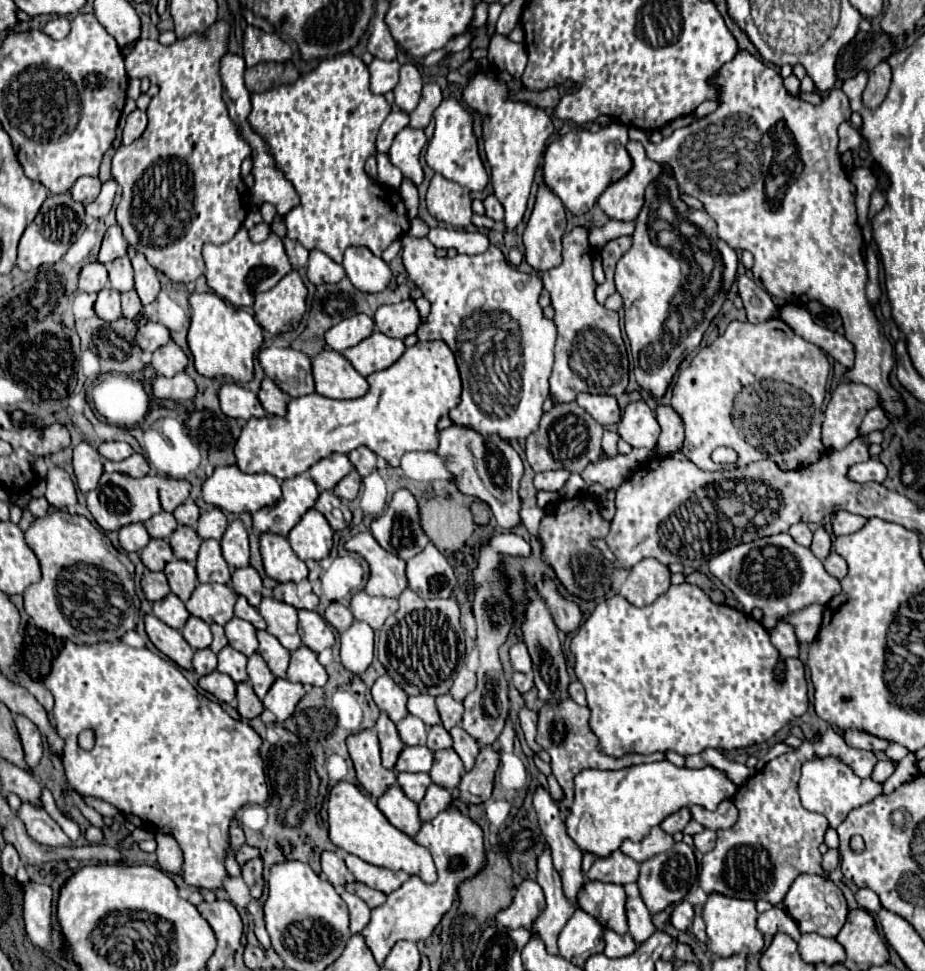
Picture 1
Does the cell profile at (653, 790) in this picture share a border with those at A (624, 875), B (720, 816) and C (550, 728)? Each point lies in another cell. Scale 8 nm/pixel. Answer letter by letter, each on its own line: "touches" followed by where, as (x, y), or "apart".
A: touches (608, 855)
B: touches (707, 808)
C: touches (605, 769)

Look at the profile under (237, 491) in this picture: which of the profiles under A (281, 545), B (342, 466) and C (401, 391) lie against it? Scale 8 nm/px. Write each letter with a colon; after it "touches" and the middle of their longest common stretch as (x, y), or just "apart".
A: apart
B: apart
C: touches (257, 472)

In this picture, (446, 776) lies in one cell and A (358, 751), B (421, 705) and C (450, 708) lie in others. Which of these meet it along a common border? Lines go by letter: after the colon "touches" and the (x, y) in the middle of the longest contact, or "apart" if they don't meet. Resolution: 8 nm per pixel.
A: apart
B: apart
C: apart

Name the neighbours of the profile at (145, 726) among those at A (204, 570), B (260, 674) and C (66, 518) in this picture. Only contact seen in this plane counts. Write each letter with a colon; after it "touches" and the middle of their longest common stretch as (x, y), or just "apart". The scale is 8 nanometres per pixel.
A: apart
B: apart
C: touches (91, 644)

